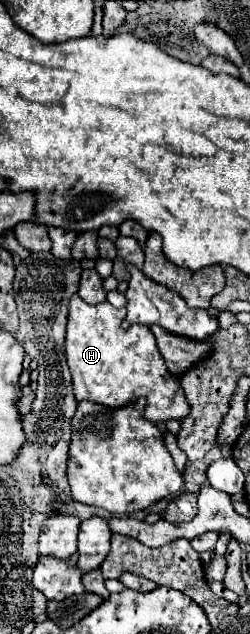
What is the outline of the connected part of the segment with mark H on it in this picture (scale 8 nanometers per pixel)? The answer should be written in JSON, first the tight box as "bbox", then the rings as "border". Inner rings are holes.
{"bbox":[66,294,190,424],"border":[[[78,294],[70,300],[70,314],[68,314],[68,332],[66,332],[66,358],[72,372],[74,396],[78,402],[90,400],[108,408],[122,408],[138,398],[146,398],[146,418],[154,424],[168,422],[168,420],[182,420],[190,414],[190,406],[186,404],[186,396],[182,394],[182,386],[178,386],[176,378],[166,370],[162,356],[156,346],[156,338],[148,326],[132,326],[130,330],[122,330],[122,318],[126,316],[126,308],[114,308],[108,302],[98,306],[86,304]]]}

